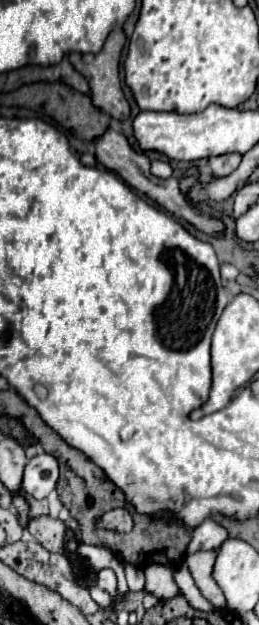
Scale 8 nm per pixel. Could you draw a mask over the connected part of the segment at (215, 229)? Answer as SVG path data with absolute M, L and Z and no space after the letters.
M110 128L104 136L100 136L100 138L96 140L96 158L98 158L100 164L104 164L104 166L110 168L112 172L116 172L116 174L118 174L126 184L130 184L134 190L138 190L138 192L146 194L148 198L156 200L156 202L162 204L166 210L170 210L170 212L182 216L184 220L188 220L190 224L194 224L198 230L202 230L202 232L206 232L206 234L212 234L212 236L220 236L220 234L222 234L224 224L222 224L220 220L212 220L212 218L208 218L208 216L202 216L194 206L190 206L190 204L186 202L186 198L182 196L180 186L178 186L178 180L176 180L174 176L172 176L172 178L166 178L166 180L160 180L160 178L152 176L152 172L150 172L150 158L148 158L144 152L134 150L134 148L128 144L126 136L124 136L118 128Z

